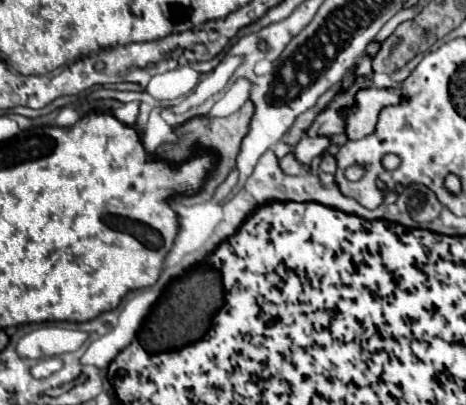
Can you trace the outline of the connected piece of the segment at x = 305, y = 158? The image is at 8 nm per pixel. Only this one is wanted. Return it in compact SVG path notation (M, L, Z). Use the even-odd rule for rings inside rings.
M303 137L293 149L291 153L295 155L295 159L301 163L301 165L311 165L311 161L321 155L327 147L331 145L329 137Z

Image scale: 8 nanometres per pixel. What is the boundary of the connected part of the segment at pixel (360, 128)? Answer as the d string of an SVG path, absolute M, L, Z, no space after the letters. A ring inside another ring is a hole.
M367 87L355 93L355 103L349 109L343 109L345 133L347 139L361 139L375 131L379 111L387 105L395 105L401 101L397 89L377 89Z

